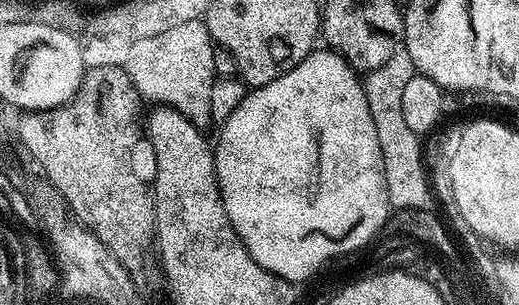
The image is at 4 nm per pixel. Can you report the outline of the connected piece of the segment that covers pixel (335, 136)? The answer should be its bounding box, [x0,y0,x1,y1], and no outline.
[213,49,392,285]

